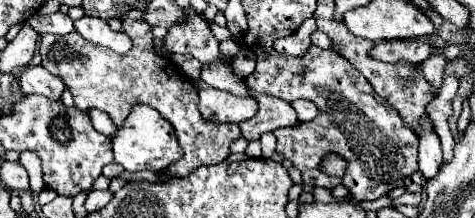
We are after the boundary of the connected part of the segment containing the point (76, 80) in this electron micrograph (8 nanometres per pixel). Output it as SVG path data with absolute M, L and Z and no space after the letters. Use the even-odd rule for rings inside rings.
M129 18L122 19L121 23L124 32L134 43L128 53L120 55L108 47L98 47L82 39L82 35L76 31L68 35L42 35L42 67L64 81L80 111L86 113L90 109L100 109L114 119L116 127L126 121L130 109L138 103L156 109L166 121L172 123L178 143L184 151L184 157L167 168L172 177L186 177L202 165L222 163L230 155L230 143L240 139L238 123L210 123L202 119L198 111L198 91L194 91L190 79L180 73L180 69L168 57L162 57L154 51L152 27L145 21Z

